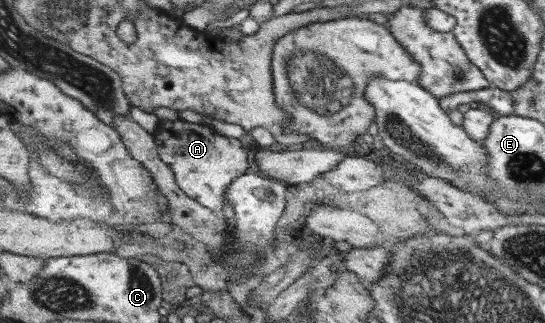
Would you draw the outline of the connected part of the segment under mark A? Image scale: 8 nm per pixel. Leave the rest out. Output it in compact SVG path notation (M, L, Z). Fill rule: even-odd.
M185 115L180 120L164 120L155 133L160 157L175 171L180 188L188 196L200 201L206 208L220 214L226 204L226 193L234 179L246 174L250 168L245 140L218 133L216 129L193 123Z

